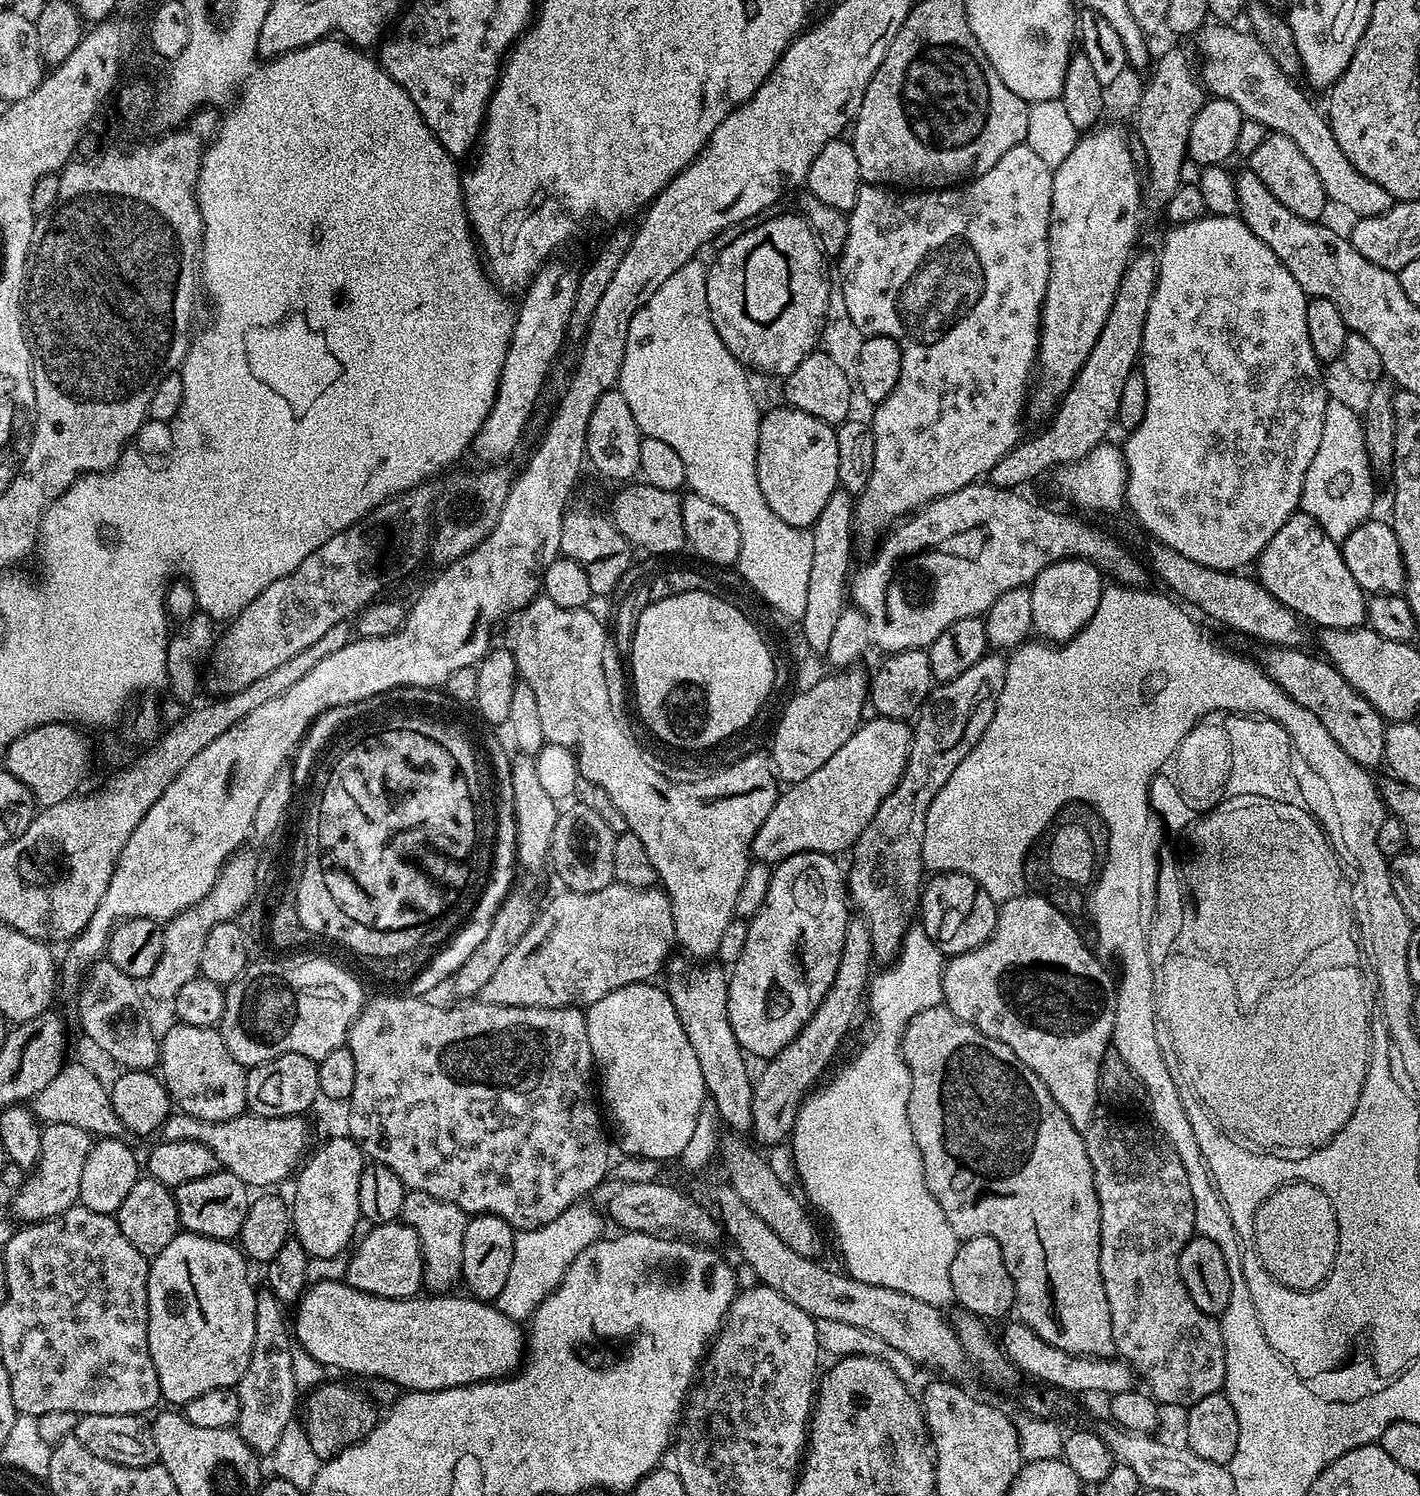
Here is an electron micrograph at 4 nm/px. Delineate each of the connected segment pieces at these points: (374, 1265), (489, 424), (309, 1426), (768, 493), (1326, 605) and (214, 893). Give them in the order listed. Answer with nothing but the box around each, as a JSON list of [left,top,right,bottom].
[[347,1222,424,1300],[470,258,580,462],[302,1380,378,1462],[758,406,839,529],[1255,510,1368,628],[142,861,258,1001]]

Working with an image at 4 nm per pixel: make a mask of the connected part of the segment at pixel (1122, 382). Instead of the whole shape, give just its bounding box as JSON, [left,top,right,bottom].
[987,251,1160,489]

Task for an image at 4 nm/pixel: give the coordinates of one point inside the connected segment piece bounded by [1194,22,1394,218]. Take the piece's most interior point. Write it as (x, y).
(1237, 67)

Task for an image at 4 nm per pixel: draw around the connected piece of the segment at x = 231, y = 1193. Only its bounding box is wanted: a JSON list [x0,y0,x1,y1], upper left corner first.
[174,1170,250,1242]

